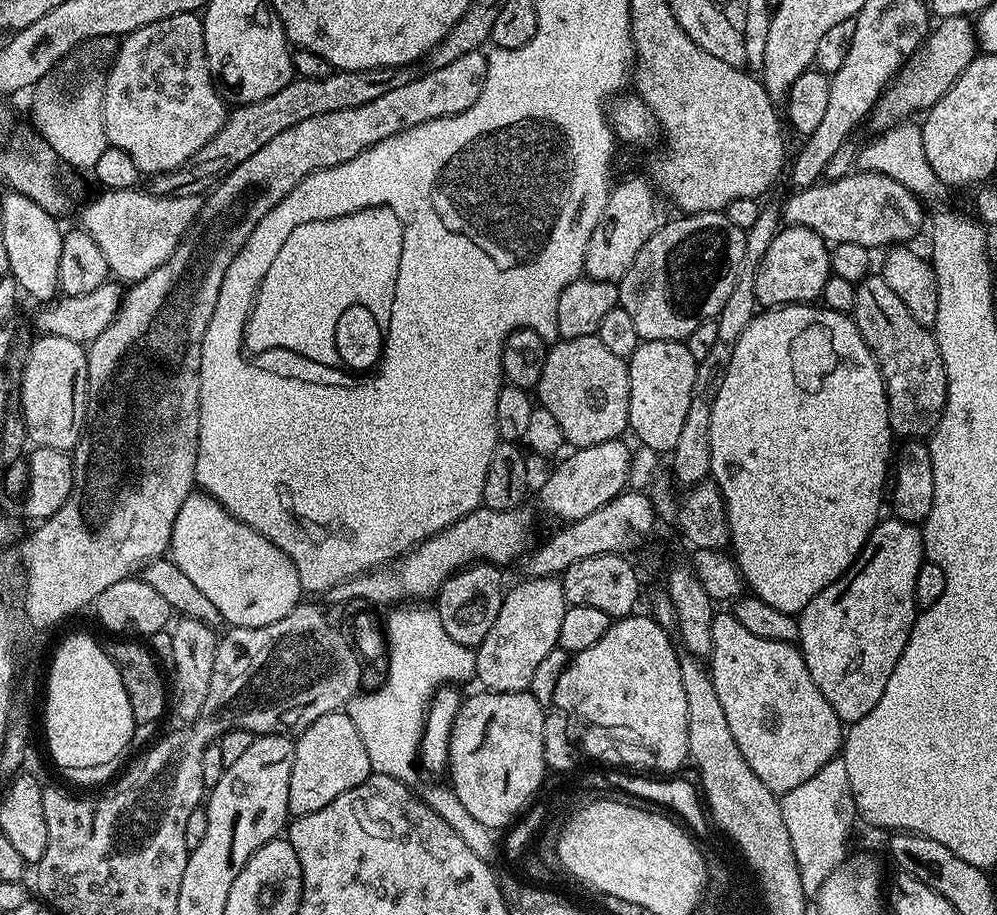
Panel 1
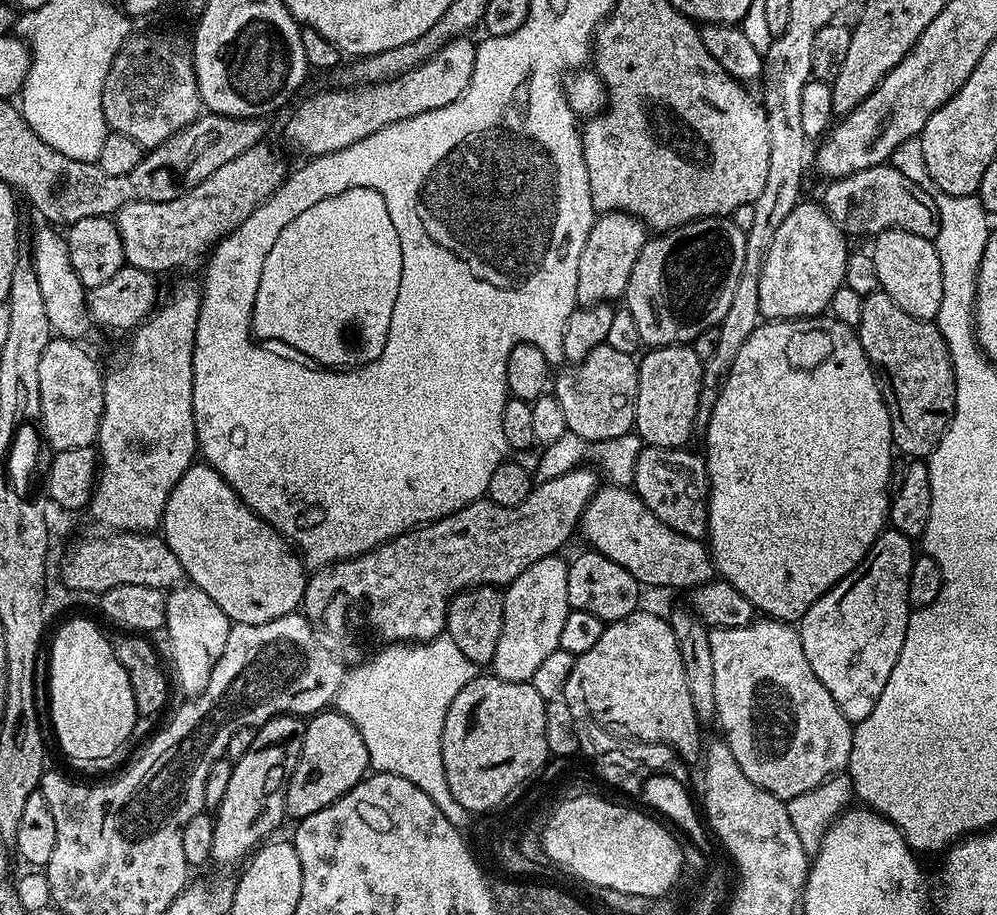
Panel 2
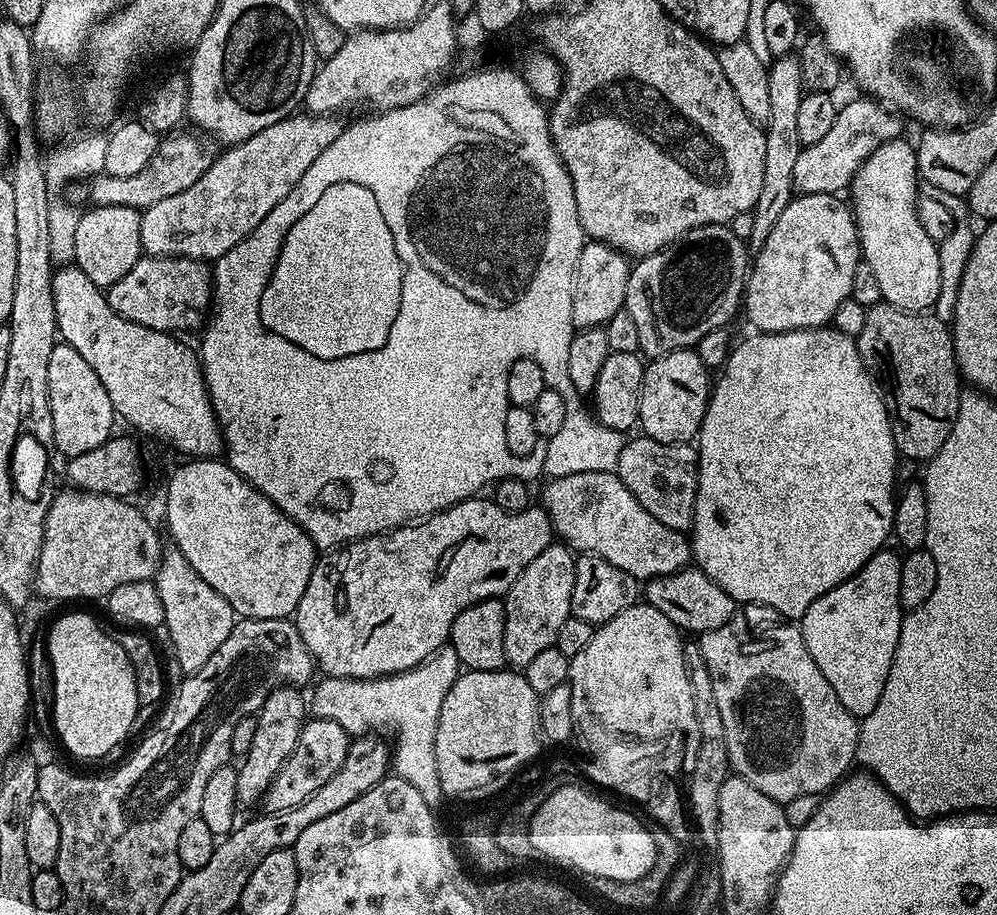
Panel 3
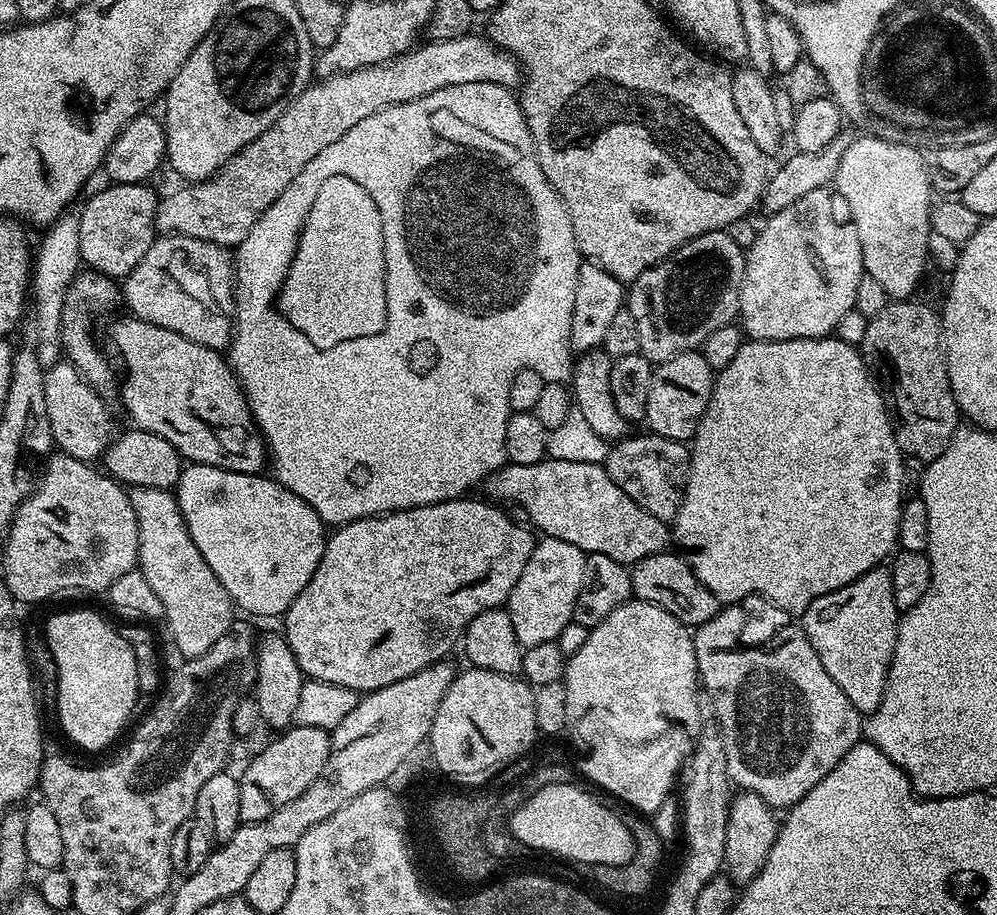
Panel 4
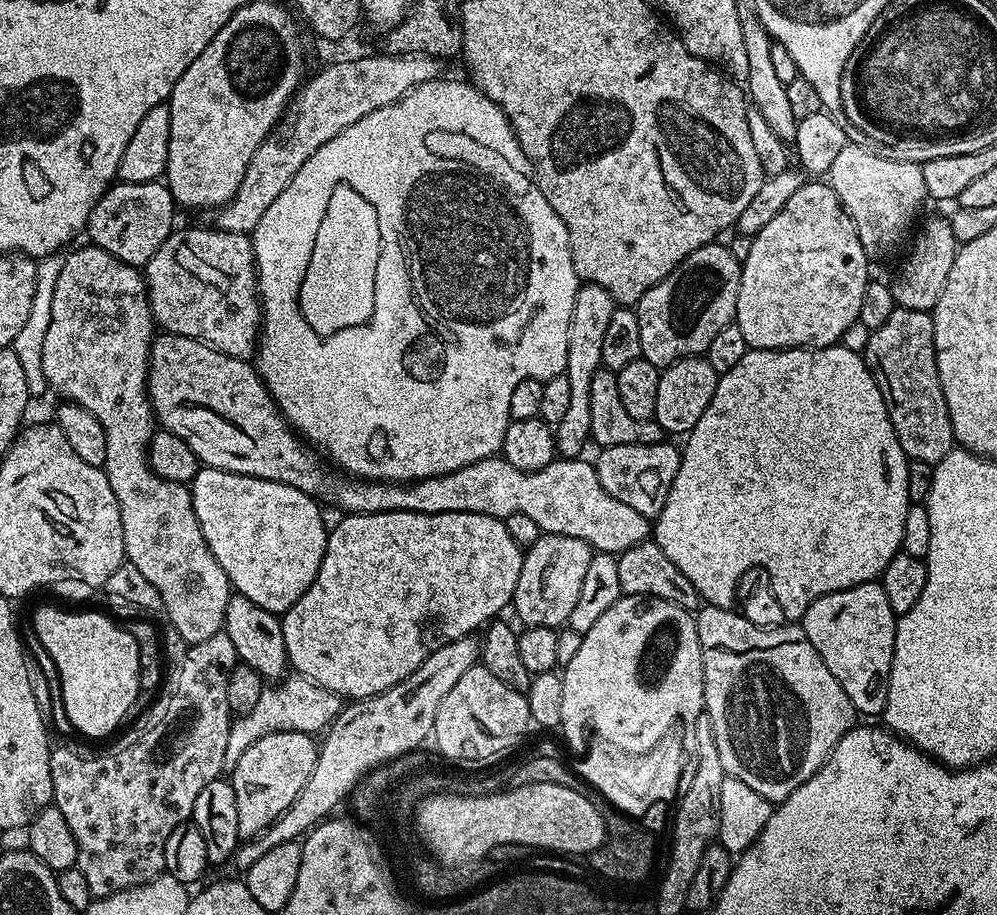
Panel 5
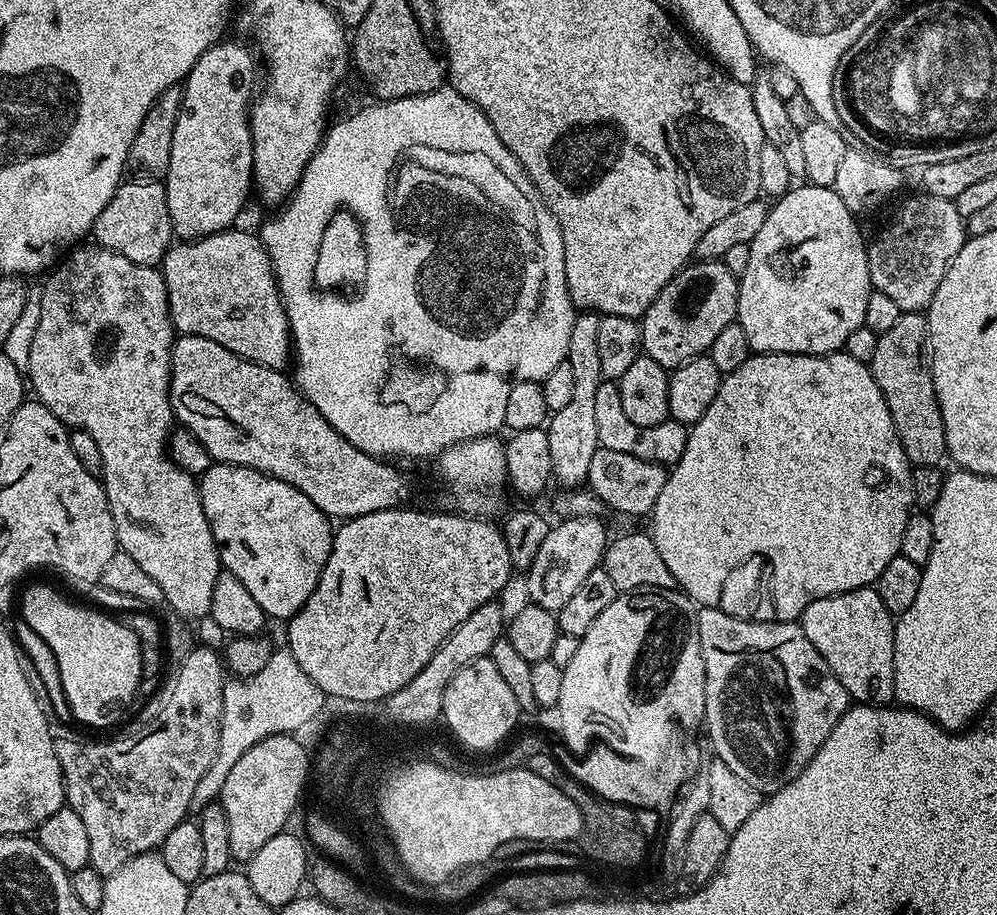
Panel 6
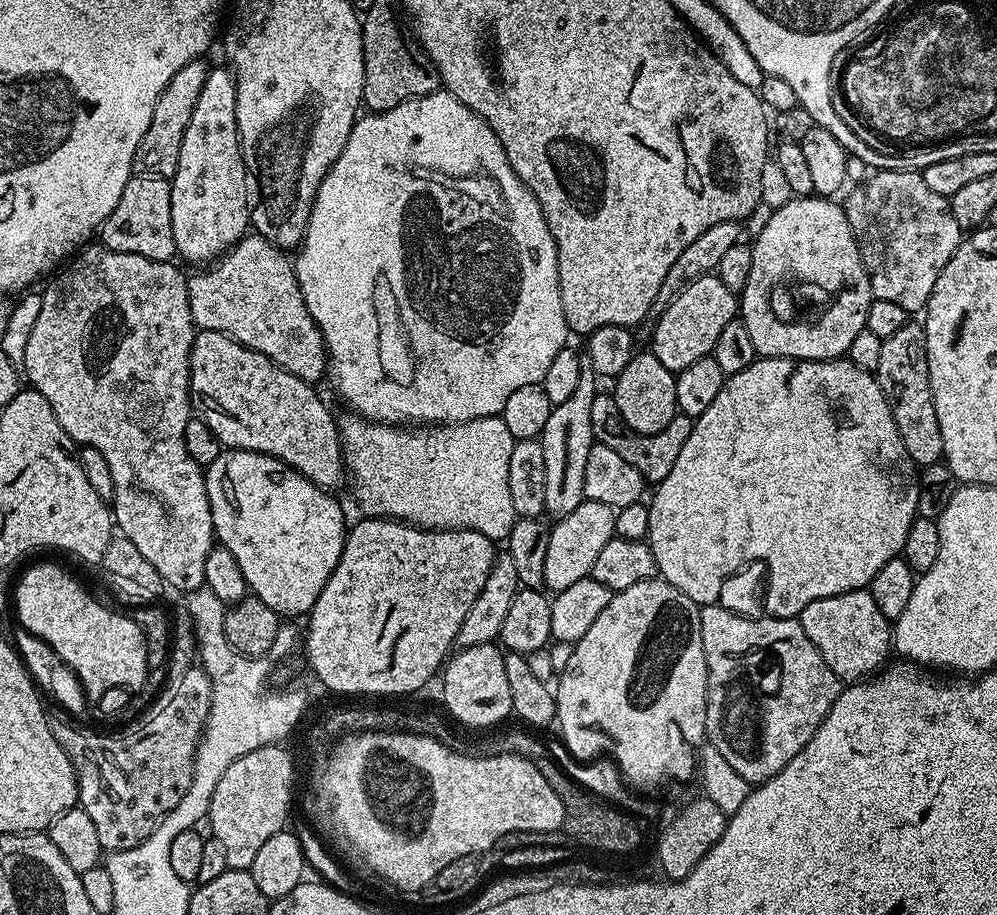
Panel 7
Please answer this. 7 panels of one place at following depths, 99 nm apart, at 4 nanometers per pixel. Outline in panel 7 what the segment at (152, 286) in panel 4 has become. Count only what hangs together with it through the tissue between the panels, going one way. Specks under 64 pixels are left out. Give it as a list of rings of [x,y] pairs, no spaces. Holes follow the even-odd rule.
[[[246,234],[207,270],[193,271],[196,273],[188,276],[192,323],[197,329],[226,334],[234,338],[234,342],[258,354],[266,354],[266,358],[298,378],[309,382],[323,381],[326,376],[326,349],[320,339],[320,329],[310,318],[310,310],[306,310],[304,305],[293,261],[284,256],[287,256],[285,249],[276,247],[266,237]]]

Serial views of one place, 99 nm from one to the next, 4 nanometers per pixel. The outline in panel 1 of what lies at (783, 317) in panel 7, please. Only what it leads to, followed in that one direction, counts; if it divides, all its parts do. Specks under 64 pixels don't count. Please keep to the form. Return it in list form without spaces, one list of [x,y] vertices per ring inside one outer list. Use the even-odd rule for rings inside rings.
[[[780,230],[756,268],[754,290],[757,305],[770,309],[781,304],[819,301],[829,275],[830,248],[821,236],[807,230]]]

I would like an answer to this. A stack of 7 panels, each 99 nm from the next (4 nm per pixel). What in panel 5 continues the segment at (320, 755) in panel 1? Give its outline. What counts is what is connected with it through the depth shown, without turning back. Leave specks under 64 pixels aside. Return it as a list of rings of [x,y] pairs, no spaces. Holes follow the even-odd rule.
[[[271,732],[266,734],[266,738],[258,738],[258,742],[254,742],[254,746],[250,746],[242,758],[238,758],[230,779],[234,786],[234,799],[238,802],[238,834],[241,841],[250,840],[266,831],[292,805],[294,798],[298,798],[302,786],[306,786],[310,774],[314,774],[318,744],[312,740],[315,739],[307,732]]]

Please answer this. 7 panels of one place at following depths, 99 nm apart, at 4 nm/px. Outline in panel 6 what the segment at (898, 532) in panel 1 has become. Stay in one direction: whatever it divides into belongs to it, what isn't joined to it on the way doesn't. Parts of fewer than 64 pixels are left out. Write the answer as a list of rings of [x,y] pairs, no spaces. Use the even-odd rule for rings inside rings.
[[[875,587],[839,592],[818,598],[806,606],[798,621],[801,630],[814,642],[814,650],[822,654],[826,666],[846,686],[849,697],[862,704],[887,705],[893,699],[894,630],[896,622],[886,610]]]

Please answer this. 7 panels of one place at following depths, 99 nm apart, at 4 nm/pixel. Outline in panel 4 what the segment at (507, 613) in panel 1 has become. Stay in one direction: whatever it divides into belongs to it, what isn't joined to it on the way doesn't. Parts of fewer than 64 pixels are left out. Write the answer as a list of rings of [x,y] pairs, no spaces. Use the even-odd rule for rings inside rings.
[[[553,536],[536,543],[530,562],[526,562],[526,570],[522,570],[522,578],[518,578],[514,590],[510,590],[506,605],[521,648],[556,641],[558,634],[562,634],[562,626],[573,623],[574,602],[578,602],[578,590],[582,590],[585,555],[578,546],[570,546],[570,542],[562,542]]]

